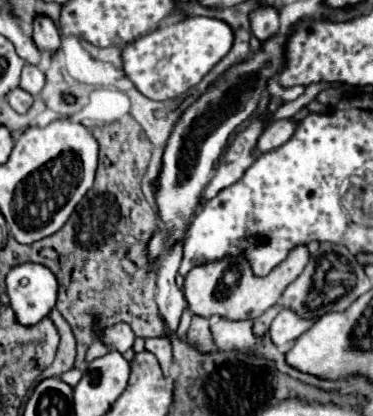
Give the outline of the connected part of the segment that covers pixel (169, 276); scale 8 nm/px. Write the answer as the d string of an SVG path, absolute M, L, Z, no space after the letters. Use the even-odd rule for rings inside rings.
M177 240L169 248L169 254L163 254L159 274L157 274L157 306L171 330L177 330L181 312L185 308L185 296L181 294L181 288L175 284L175 276L183 254L181 246L183 246L183 240Z

